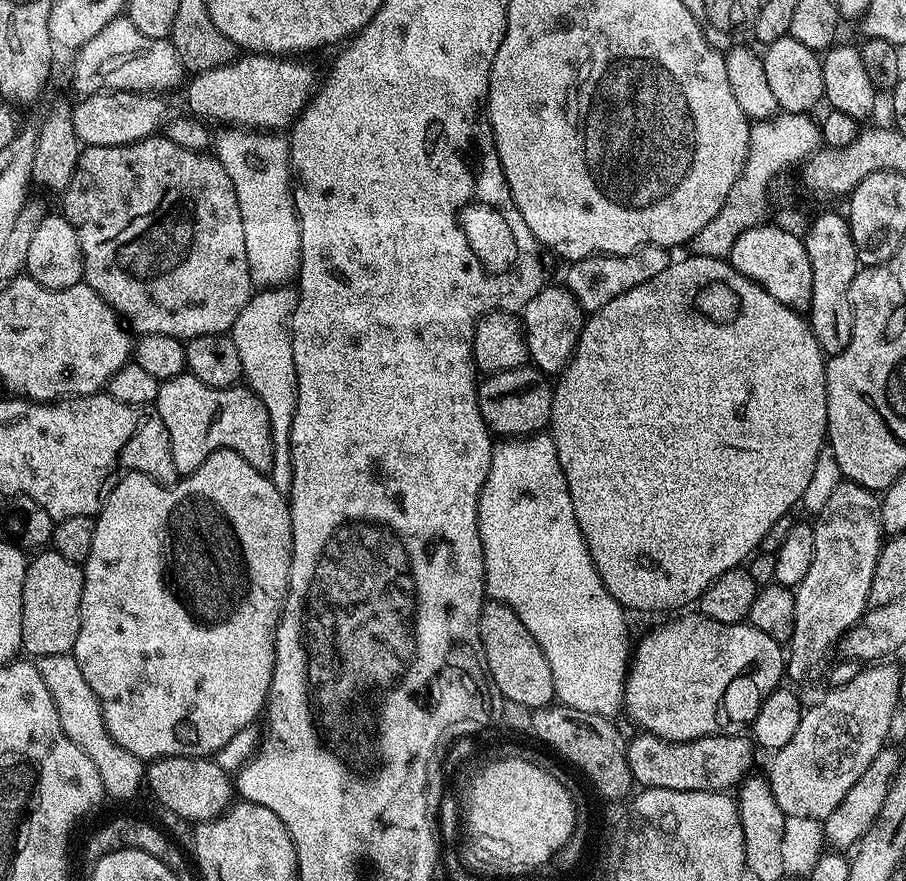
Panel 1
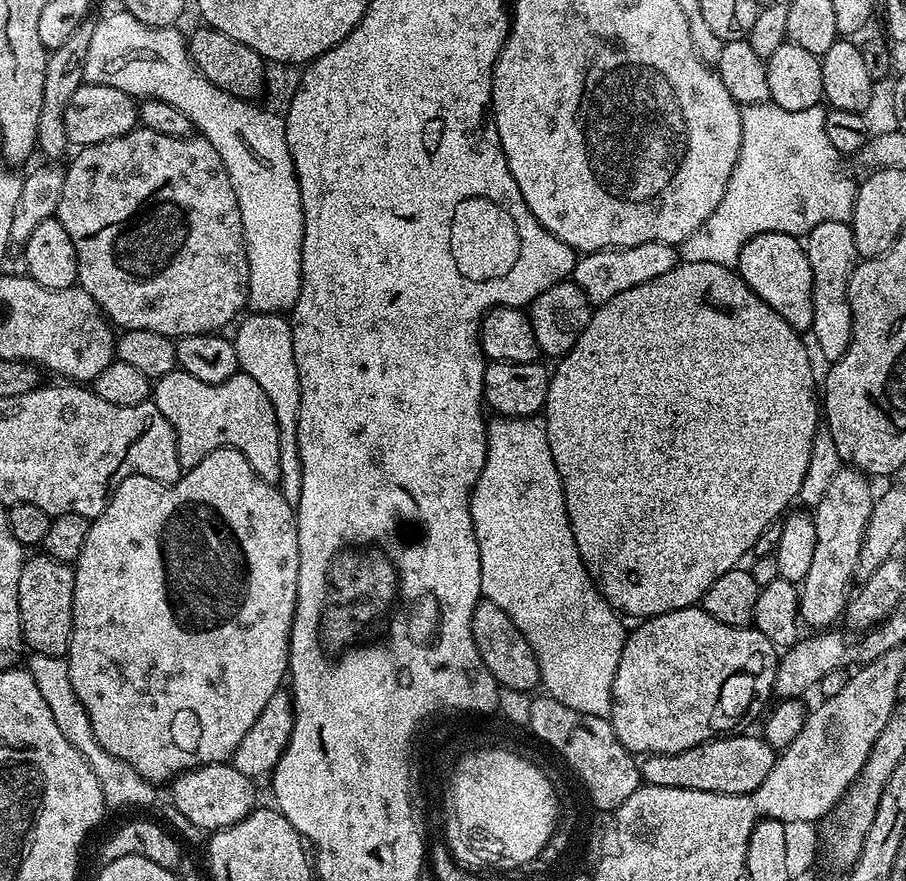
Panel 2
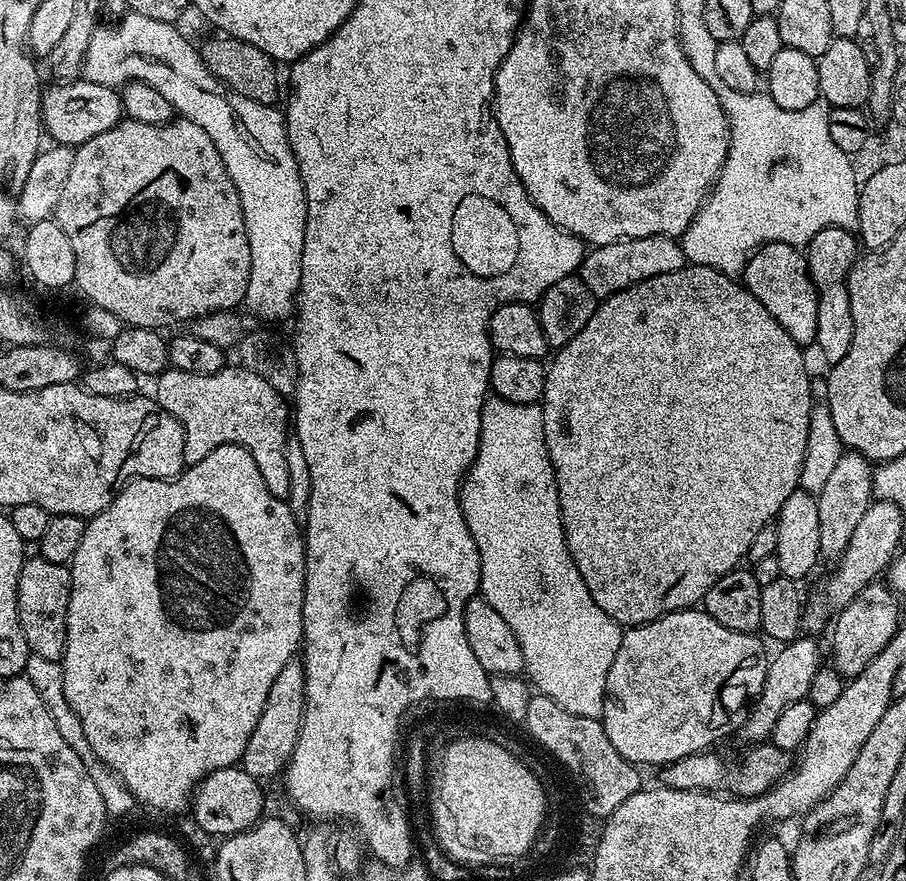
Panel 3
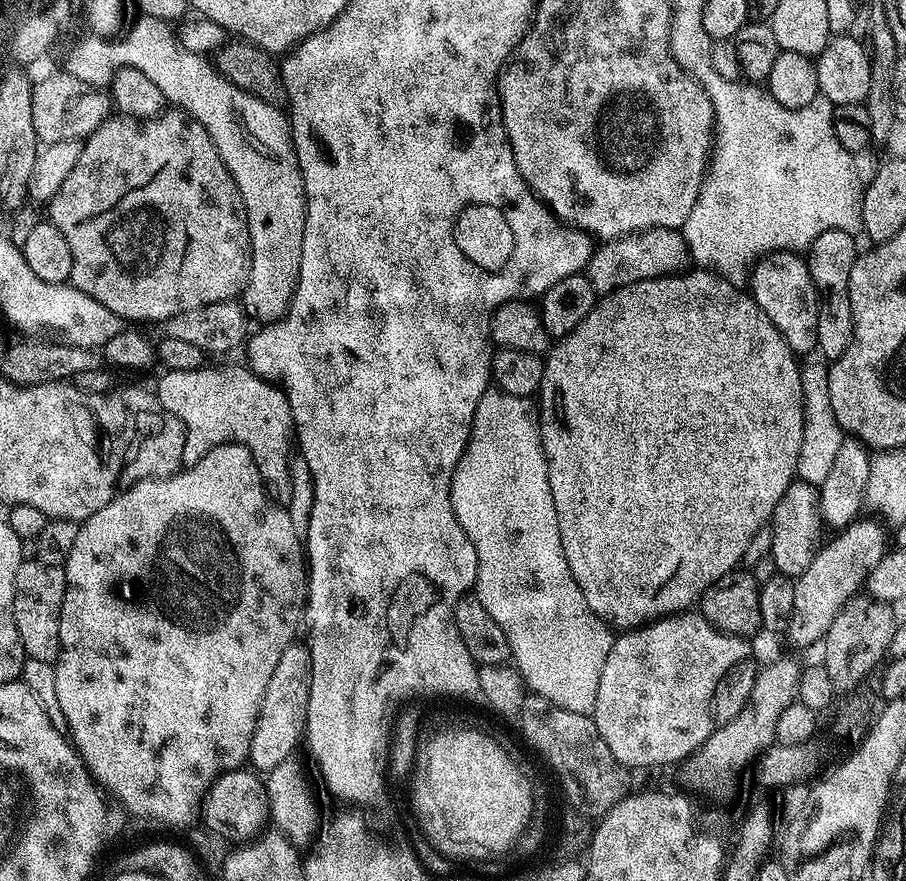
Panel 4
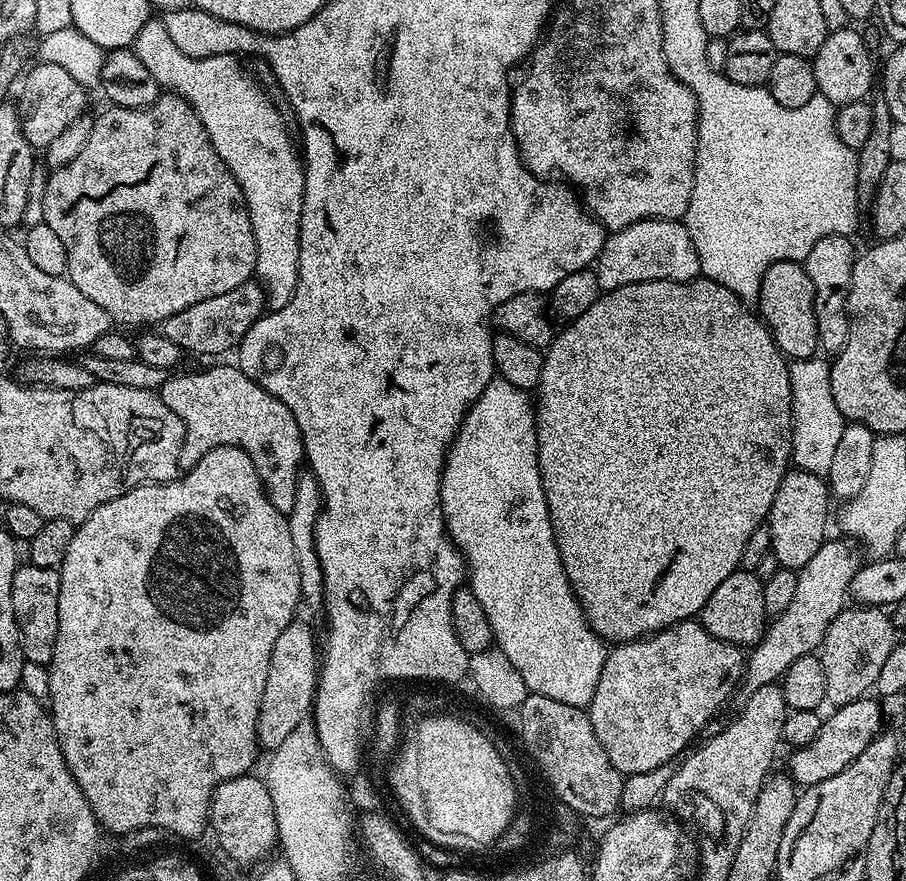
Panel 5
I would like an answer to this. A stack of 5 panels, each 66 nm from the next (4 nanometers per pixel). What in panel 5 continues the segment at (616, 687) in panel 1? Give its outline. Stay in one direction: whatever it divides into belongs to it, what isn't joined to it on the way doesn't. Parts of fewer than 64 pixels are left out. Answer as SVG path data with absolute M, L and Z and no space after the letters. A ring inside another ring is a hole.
M493 378L486 386L486 390L482 390L482 394L478 394L476 401L468 407L468 413L464 415L456 437L448 448L448 455L444 457L444 469L440 475L440 509L444 515L446 534L452 539L461 556L464 557L467 568L467 587L472 589L474 598L478 598L478 602L482 602L482 610L486 610L486 618L492 627L495 647L499 648L502 654L506 654L506 658L510 658L514 670L518 670L518 674L522 674L522 682L526 682L529 693L554 698L554 702L566 702L566 706L587 709L588 703L594 698L594 690L598 686L598 678L602 674L606 644L596 635L594 629L588 627L588 619L585 618L584 611L580 609L578 598L572 592L570 582L566 578L566 570L562 566L562 558L558 554L558 546L546 506L546 494L542 490L540 481L540 467L536 453L534 400L525 389L510 386L510 382Z

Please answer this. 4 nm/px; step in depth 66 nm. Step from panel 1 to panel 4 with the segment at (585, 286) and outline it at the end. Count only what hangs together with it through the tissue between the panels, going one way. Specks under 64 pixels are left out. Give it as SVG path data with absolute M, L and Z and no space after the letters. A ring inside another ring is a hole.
M647 228L644 232L632 232L617 240L601 243L593 251L586 275L597 294L607 294L634 282L675 276L685 271L689 264L688 244L684 241L683 231L675 228Z

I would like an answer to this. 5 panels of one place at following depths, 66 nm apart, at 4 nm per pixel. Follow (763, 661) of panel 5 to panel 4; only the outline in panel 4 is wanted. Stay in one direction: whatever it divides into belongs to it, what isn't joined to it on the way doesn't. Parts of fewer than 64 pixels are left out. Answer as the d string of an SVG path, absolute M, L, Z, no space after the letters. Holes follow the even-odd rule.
M857 518L848 527L839 529L836 537L817 551L814 562L810 562L810 566L806 566L806 570L795 577L794 614L786 633L786 639L794 647L819 645L830 630L830 622L834 622L845 602L865 587L868 575L884 557L886 545L883 530L875 524L875 519L864 519Z

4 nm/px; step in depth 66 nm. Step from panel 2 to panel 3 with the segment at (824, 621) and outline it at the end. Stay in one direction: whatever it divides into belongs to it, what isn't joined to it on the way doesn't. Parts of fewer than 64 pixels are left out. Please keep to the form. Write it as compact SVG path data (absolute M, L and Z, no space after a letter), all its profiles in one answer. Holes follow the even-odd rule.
M846 450L842 458L838 458L838 463L834 466L834 471L830 473L826 486L822 486L822 490L816 496L820 523L820 551L825 557L832 555L835 557L843 553L850 542L850 534L854 534L858 522L862 522L862 514L866 514L866 510L873 503L873 471L873 465L865 456Z

